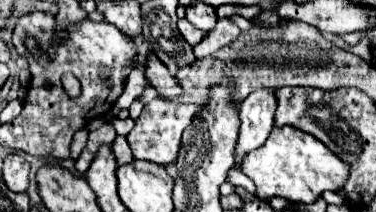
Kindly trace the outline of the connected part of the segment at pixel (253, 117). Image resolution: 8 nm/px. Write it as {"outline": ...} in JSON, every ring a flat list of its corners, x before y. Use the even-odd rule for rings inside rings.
{"outline":[[257,89,241,103,241,107,239,107,241,127,239,127,233,169,241,167,243,157,251,149,265,145,265,141,273,129,275,109,277,109,277,101,273,95,273,89]]}

